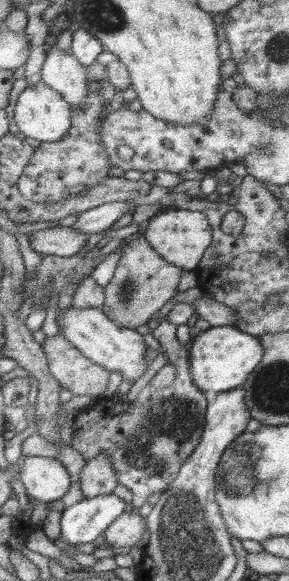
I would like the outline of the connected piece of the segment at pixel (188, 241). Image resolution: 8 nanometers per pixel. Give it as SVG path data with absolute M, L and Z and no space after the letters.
M175 207L171 211L152 216L144 237L168 262L185 270L195 270L212 244L214 233L207 214L191 208Z

